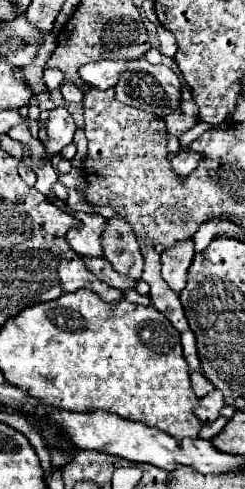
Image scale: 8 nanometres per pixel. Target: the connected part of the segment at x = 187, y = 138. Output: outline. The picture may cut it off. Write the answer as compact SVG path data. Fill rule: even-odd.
M200 121L192 129L180 136L179 142L182 146L188 146L205 131L214 127L212 124Z

